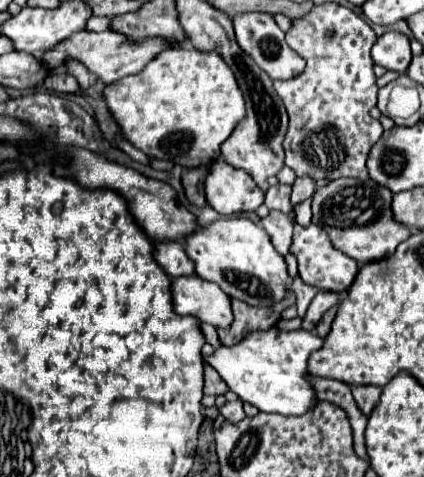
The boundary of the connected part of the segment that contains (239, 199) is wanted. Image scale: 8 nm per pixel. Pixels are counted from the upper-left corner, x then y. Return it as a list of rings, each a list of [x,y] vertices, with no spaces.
[[[214,162],[206,176],[208,204],[222,216],[256,212],[264,204],[264,192],[256,182],[226,162]]]

